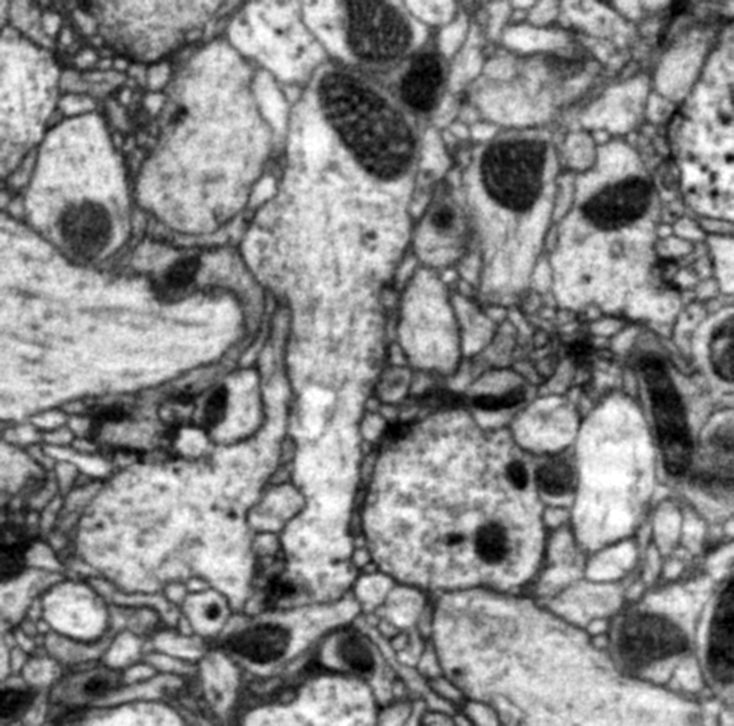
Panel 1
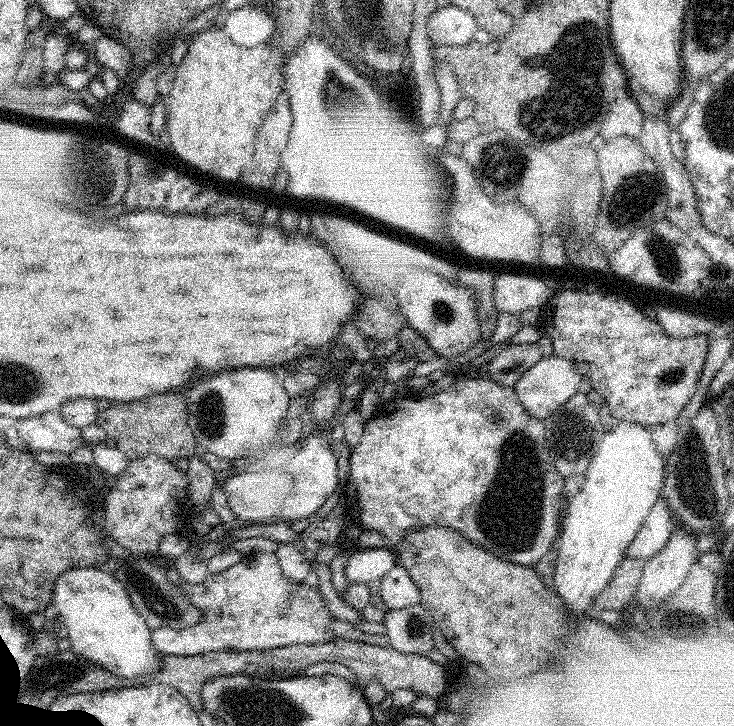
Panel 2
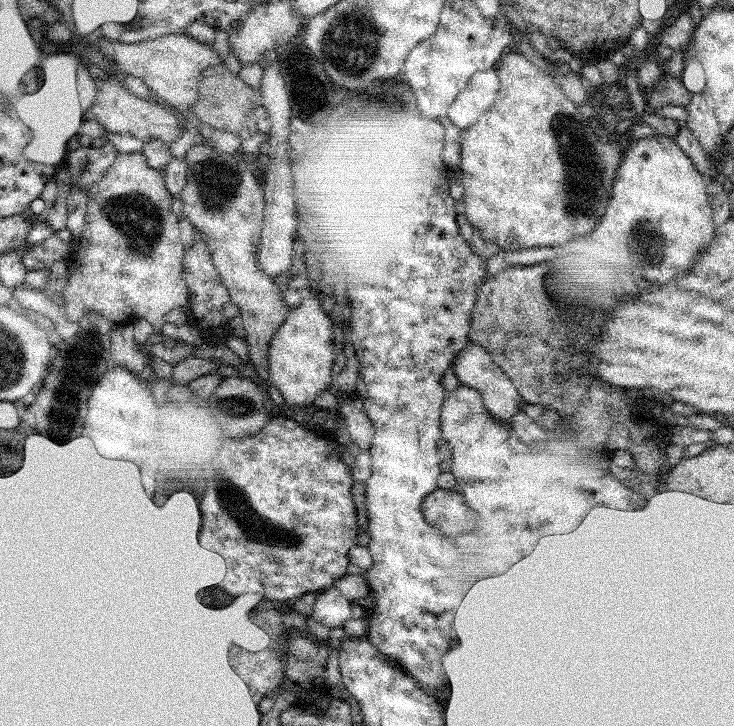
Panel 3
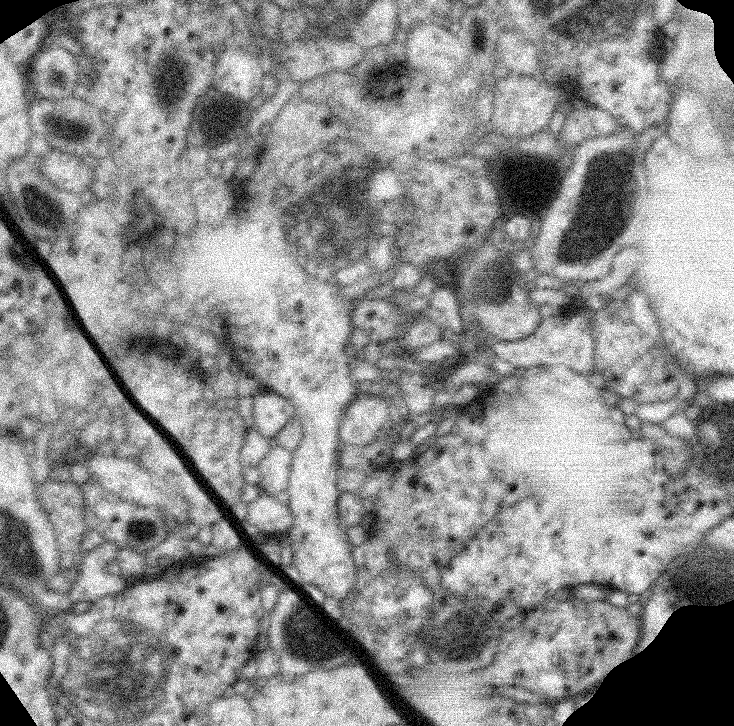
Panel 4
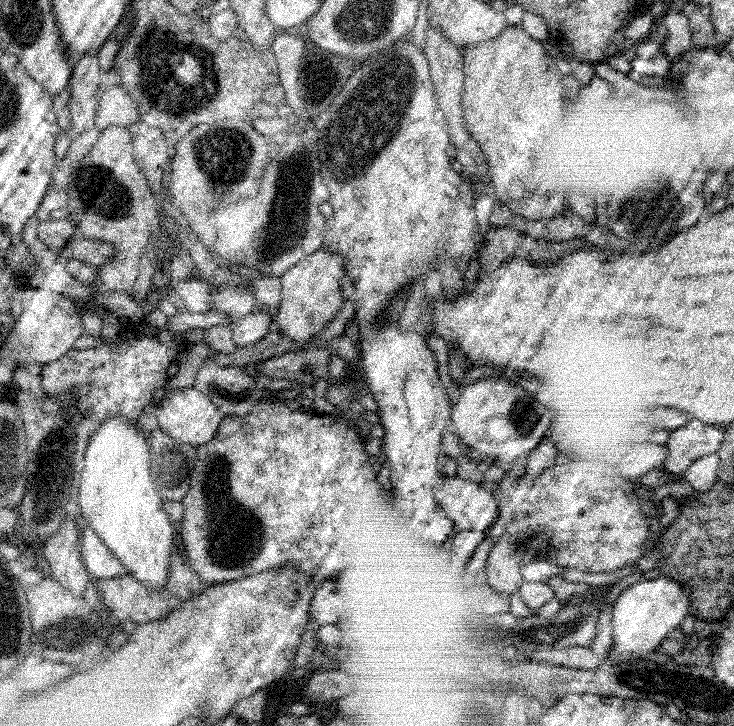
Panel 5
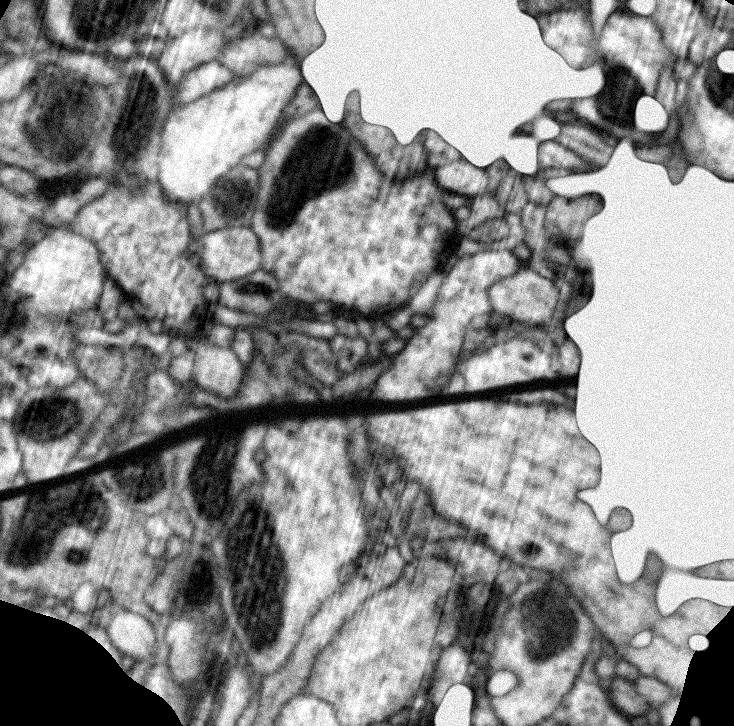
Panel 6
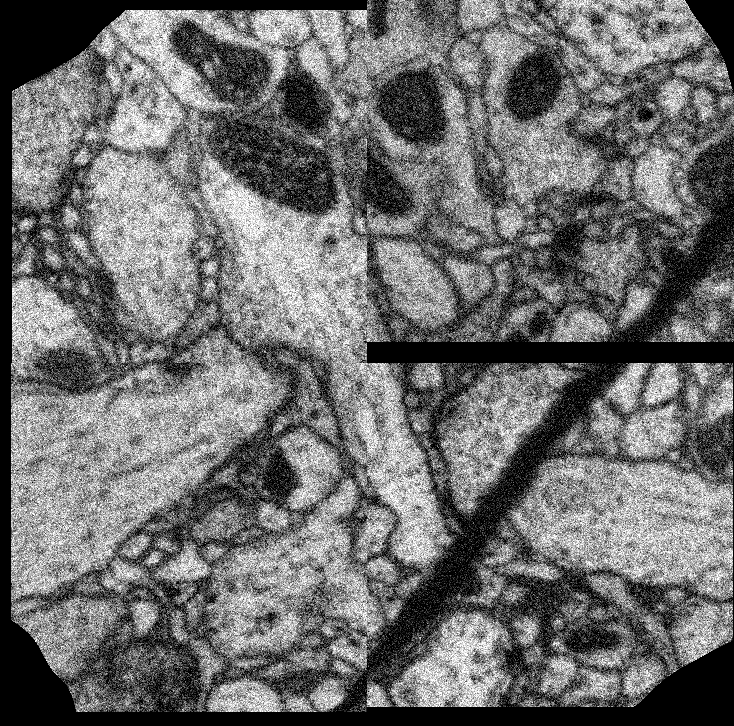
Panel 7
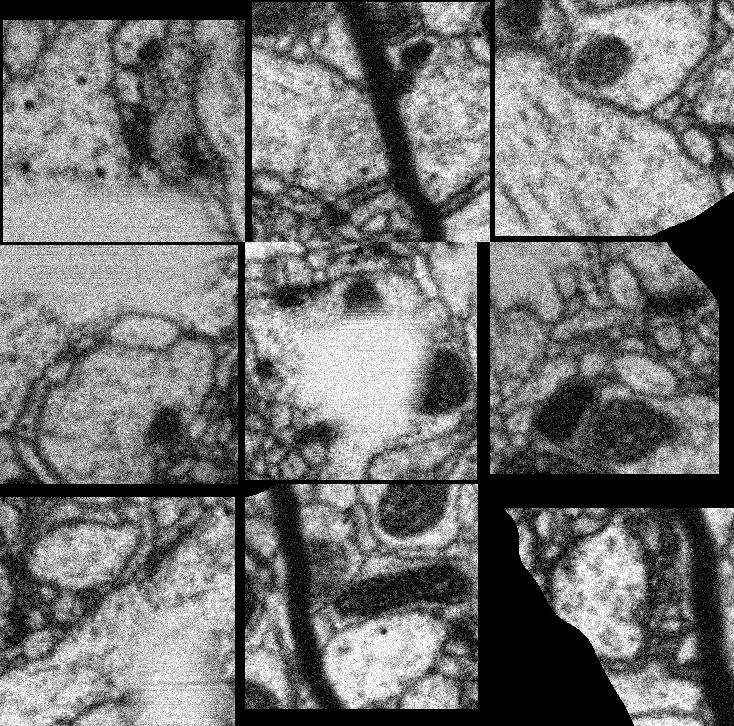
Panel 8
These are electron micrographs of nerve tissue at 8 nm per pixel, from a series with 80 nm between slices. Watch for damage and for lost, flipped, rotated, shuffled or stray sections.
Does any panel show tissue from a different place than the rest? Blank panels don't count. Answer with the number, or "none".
4

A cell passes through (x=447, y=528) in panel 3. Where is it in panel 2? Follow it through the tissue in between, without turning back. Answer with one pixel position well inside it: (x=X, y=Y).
(x=256, y=496)

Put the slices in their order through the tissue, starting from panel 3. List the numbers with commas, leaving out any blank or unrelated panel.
3, 8, 1, 7, 5, 6, 2

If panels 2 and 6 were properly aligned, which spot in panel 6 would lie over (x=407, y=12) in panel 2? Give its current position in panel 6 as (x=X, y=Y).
(x=161, y=665)

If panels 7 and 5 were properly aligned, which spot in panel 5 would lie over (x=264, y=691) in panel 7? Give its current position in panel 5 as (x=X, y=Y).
(x=628, y=606)

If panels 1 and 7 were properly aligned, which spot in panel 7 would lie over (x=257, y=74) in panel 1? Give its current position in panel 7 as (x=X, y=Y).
(x=155, y=170)

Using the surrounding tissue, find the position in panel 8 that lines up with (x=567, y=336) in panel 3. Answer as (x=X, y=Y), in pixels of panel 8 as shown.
(x=228, y=65)

